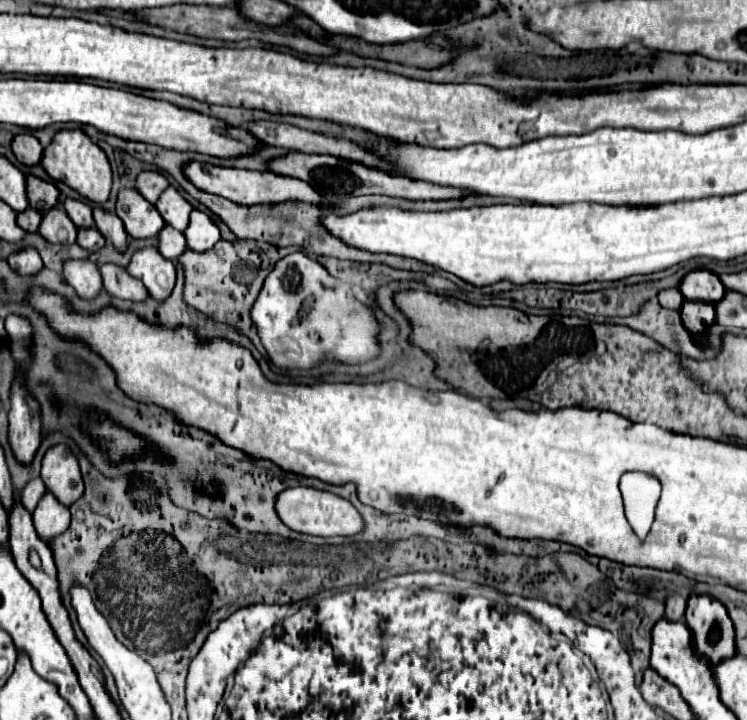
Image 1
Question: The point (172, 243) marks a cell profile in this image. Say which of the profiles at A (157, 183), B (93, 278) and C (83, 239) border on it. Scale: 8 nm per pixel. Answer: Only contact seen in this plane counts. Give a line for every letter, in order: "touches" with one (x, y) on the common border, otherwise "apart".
A: apart
B: apart
C: apart

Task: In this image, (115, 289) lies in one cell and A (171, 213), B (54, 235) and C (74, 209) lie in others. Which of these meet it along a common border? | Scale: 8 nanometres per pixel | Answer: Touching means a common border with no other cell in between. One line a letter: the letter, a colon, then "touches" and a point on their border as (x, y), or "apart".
A: apart
B: apart
C: apart

